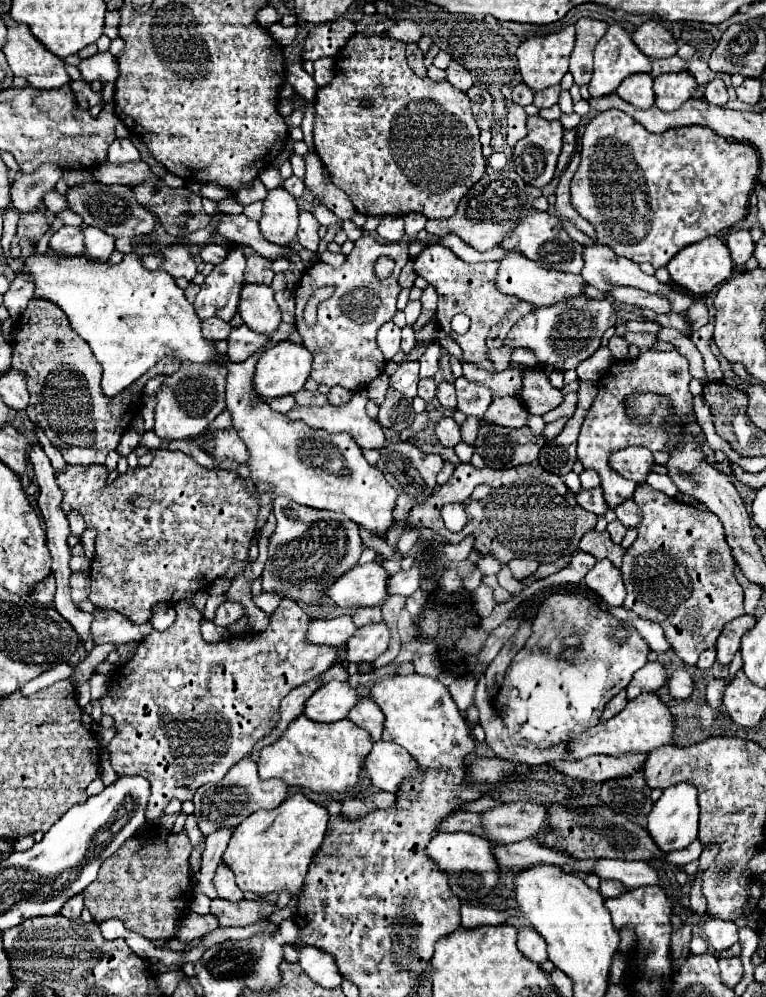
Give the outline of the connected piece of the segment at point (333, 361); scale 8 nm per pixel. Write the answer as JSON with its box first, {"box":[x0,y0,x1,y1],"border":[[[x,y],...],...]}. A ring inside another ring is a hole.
{"box":[296,213,427,392],"border":[[[410,213],[403,217],[405,229],[407,231],[404,242],[398,244],[380,244],[378,240],[370,236],[362,236],[360,240],[354,242],[352,254],[346,258],[346,262],[340,268],[332,268],[318,260],[312,264],[296,292],[296,328],[304,340],[304,346],[312,352],[314,364],[310,378],[318,384],[326,386],[344,386],[350,392],[364,390],[376,376],[384,372],[386,358],[376,346],[376,334],[380,326],[396,314],[396,298],[400,294],[398,286],[398,274],[408,262],[408,240],[417,240],[417,233],[424,229],[427,218],[422,214]],[[380,256],[390,256],[396,262],[394,272],[388,278],[378,278],[374,274],[374,264]],[[330,286],[334,288],[334,294],[318,304],[318,324],[314,328],[308,328],[302,312],[308,304],[308,300],[314,296],[318,288]]]}

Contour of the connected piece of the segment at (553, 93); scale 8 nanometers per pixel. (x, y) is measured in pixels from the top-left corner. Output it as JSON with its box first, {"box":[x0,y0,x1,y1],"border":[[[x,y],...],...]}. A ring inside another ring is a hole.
{"box":[534,86,560,108],"border":[[[550,86],[546,90],[534,92],[534,106],[538,108],[550,108],[558,102],[558,94],[560,94],[560,86]]]}

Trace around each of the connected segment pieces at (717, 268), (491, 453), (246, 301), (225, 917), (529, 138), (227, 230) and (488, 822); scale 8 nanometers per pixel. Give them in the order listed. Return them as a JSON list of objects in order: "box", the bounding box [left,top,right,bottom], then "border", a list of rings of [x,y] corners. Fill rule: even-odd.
[{"box":[666,236,734,296],"border":[[[710,236],[710,238],[704,238],[702,242],[696,242],[696,244],[690,244],[686,248],[682,248],[668,264],[666,264],[668,272],[670,272],[670,278],[674,284],[686,288],[688,292],[696,294],[696,296],[702,296],[702,294],[708,294],[712,292],[718,284],[726,282],[730,276],[732,276],[732,270],[734,270],[734,262],[728,254],[728,248],[726,244],[718,238],[718,236]]]},{"box":[476,424,544,468],"border":[[[482,424],[476,436],[476,452],[490,468],[514,468],[532,464],[538,458],[544,438],[534,436],[528,426],[498,428],[498,424]]]},{"box":[238,284,280,334],"border":[[[244,284],[238,314],[256,332],[272,334],[280,324],[280,310],[270,286]]]},{"box":[210,898,278,926],"border":[[[214,898],[210,908],[210,912],[220,920],[220,926],[248,926],[262,918],[270,918],[270,914],[276,910],[278,910],[276,902],[266,902],[260,898],[238,902]]]},{"box":[514,116,562,188],"border":[[[528,116],[528,134],[514,146],[514,170],[526,184],[544,188],[556,170],[556,160],[562,150],[562,124],[560,120],[544,120]]]},{"box":[218,214,292,260],"border":[[[244,214],[224,216],[220,222],[220,228],[218,228],[218,234],[224,236],[228,242],[236,242],[236,244],[244,244],[248,248],[254,248],[254,252],[258,252],[260,256],[266,256],[270,260],[288,258],[288,254],[292,252],[290,246],[270,244],[266,238],[262,238],[258,222],[248,220]]]},{"box":[480,802,544,844],"border":[[[504,802],[480,812],[486,836],[496,844],[532,838],[544,826],[544,808],[532,802]]]}]

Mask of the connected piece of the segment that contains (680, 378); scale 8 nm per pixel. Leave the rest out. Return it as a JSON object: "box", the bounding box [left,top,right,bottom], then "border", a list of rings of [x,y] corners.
{"box":[578,350,692,508],"border":[[[648,350],[640,354],[636,360],[618,360],[614,362],[606,376],[598,380],[598,396],[594,398],[594,404],[590,406],[590,412],[586,414],[578,438],[578,460],[584,466],[594,468],[602,478],[602,490],[606,504],[610,508],[616,508],[624,500],[632,498],[636,484],[632,480],[624,480],[608,466],[608,456],[612,450],[620,450],[626,446],[646,446],[651,452],[662,451],[668,453],[668,434],[650,430],[646,424],[628,420],[624,412],[624,400],[634,392],[656,392],[672,398],[676,422],[674,424],[688,424],[688,418],[692,416],[692,394],[688,390],[690,382],[688,374],[688,360],[680,356],[676,350],[670,352],[654,352]]]}

